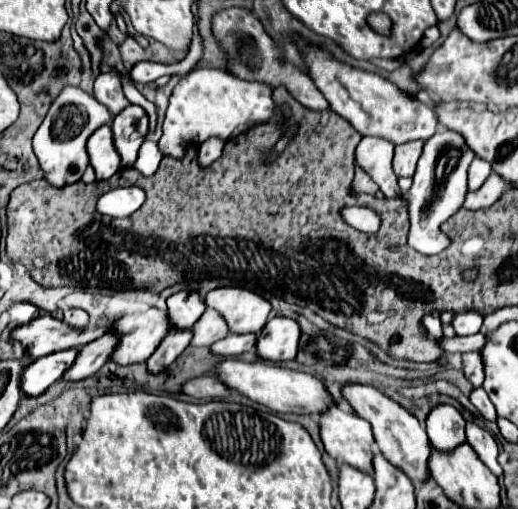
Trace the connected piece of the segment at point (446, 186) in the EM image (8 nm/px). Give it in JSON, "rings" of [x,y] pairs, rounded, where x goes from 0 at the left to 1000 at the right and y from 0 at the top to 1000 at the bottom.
{"rings":[[[851,253],[832,273],[824,273],[817,305],[805,320],[805,336],[797,344],[797,363],[786,379],[778,379],[793,430],[790,481],[809,497],[844,501],[871,481],[871,470],[847,446],[894,407],[902,383],[902,332],[913,312],[917,301],[902,289],[902,281],[894,281],[894,269],[878,257]]]}

